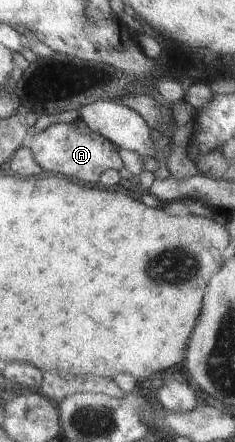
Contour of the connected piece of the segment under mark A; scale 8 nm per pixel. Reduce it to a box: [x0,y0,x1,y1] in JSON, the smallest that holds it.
[24,118,123,186]

